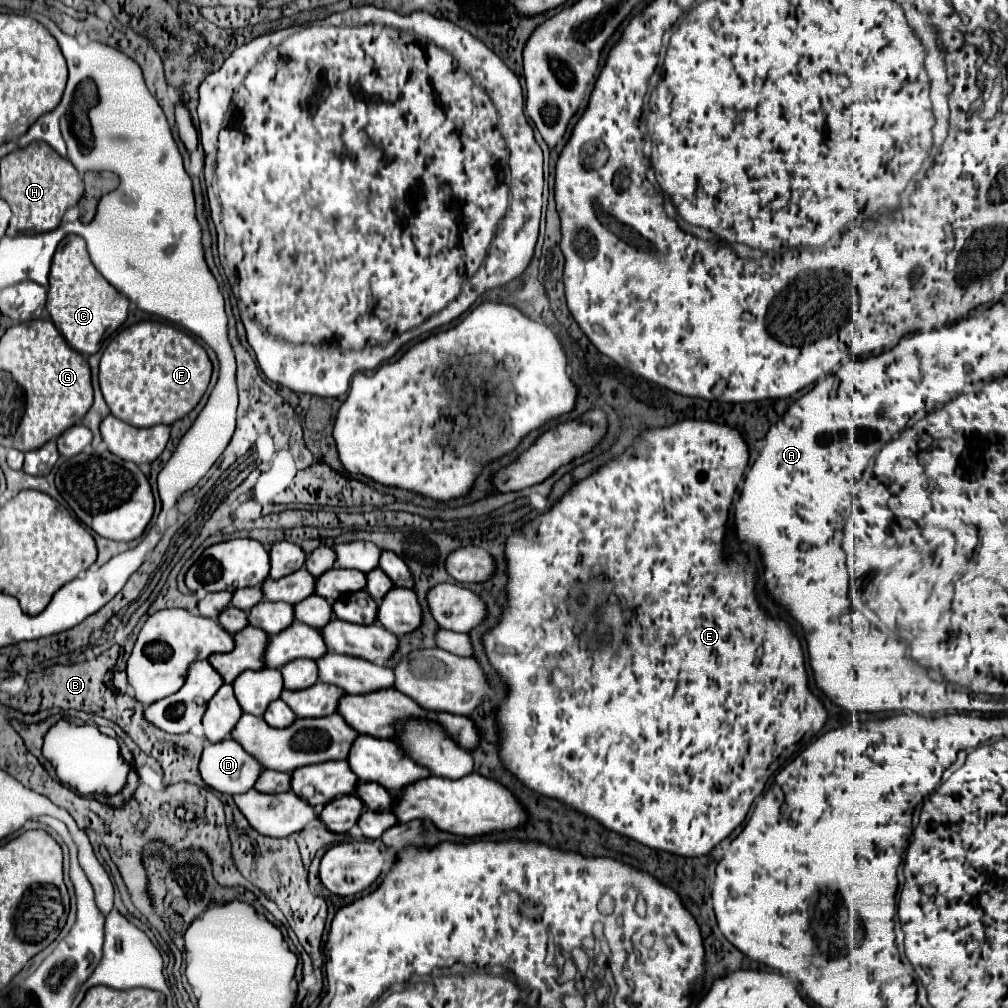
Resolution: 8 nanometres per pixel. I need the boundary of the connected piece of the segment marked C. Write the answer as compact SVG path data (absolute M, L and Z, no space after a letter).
M76 234L64 236L56 248L50 268L46 310L50 312L54 326L60 330L66 342L80 354L96 354L102 346L104 332L112 326L114 334L124 324L128 316L128 306L128 298L122 296L116 288L112 288L104 280L104 276L92 266L84 238Z

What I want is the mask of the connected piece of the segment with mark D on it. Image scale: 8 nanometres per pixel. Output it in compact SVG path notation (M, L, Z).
M232 738L208 744L200 758L200 774L206 786L222 794L248 792L262 766Z

